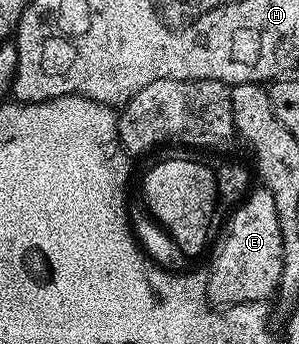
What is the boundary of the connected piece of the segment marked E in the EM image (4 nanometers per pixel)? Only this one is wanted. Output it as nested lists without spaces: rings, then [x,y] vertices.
[[[255,187],[234,208],[226,218],[226,224],[218,234],[219,242],[210,250],[211,273],[207,278],[207,299],[212,306],[245,305],[248,301],[266,302],[271,292],[279,289],[281,267],[283,266],[283,240],[281,239],[281,223],[277,221],[277,203],[273,203],[273,195],[269,190]]]

